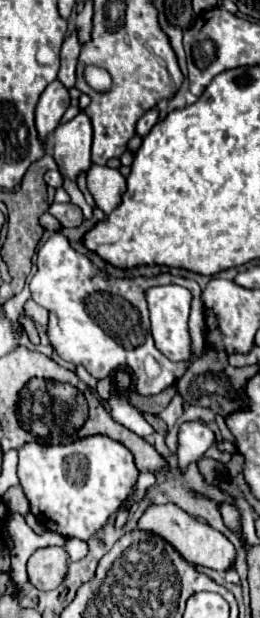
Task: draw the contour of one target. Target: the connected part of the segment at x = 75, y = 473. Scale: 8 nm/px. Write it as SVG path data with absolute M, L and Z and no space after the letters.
M93 436L67 446L25 444L19 450L17 474L31 504L31 514L45 530L87 542L109 522L109 518L121 508L123 500L127 500L139 470L133 462L133 454L129 454L121 442Z

